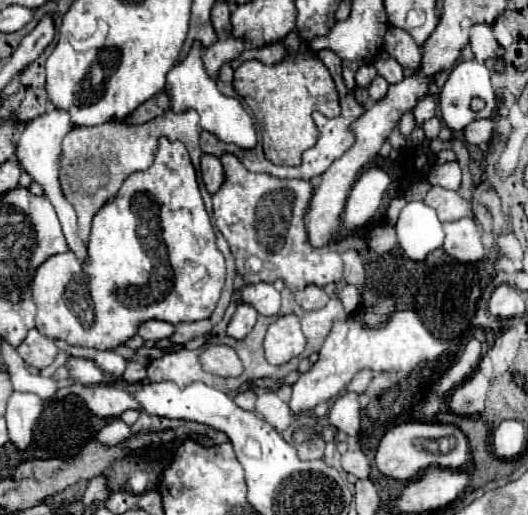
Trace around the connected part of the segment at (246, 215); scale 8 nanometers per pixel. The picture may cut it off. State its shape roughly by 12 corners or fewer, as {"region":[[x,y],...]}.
{"region":[[220,157],[214,219],[246,285],[342,279],[306,241],[312,183]]}

